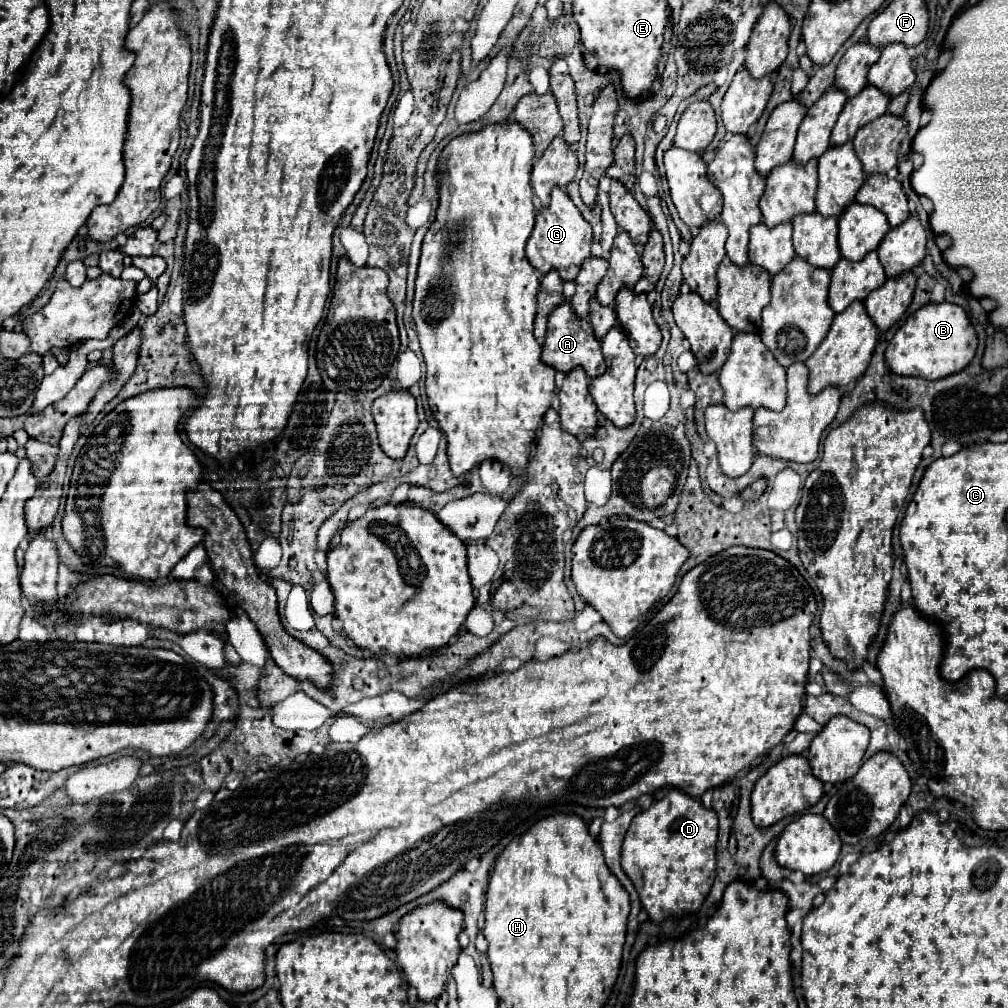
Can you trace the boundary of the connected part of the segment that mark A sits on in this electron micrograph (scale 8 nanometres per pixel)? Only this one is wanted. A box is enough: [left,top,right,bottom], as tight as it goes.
[542,303,606,377]

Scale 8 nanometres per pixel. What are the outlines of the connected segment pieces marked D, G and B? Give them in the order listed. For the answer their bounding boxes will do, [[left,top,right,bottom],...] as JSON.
[[622,789,718,923],[526,187,594,281],[886,303,978,381]]

